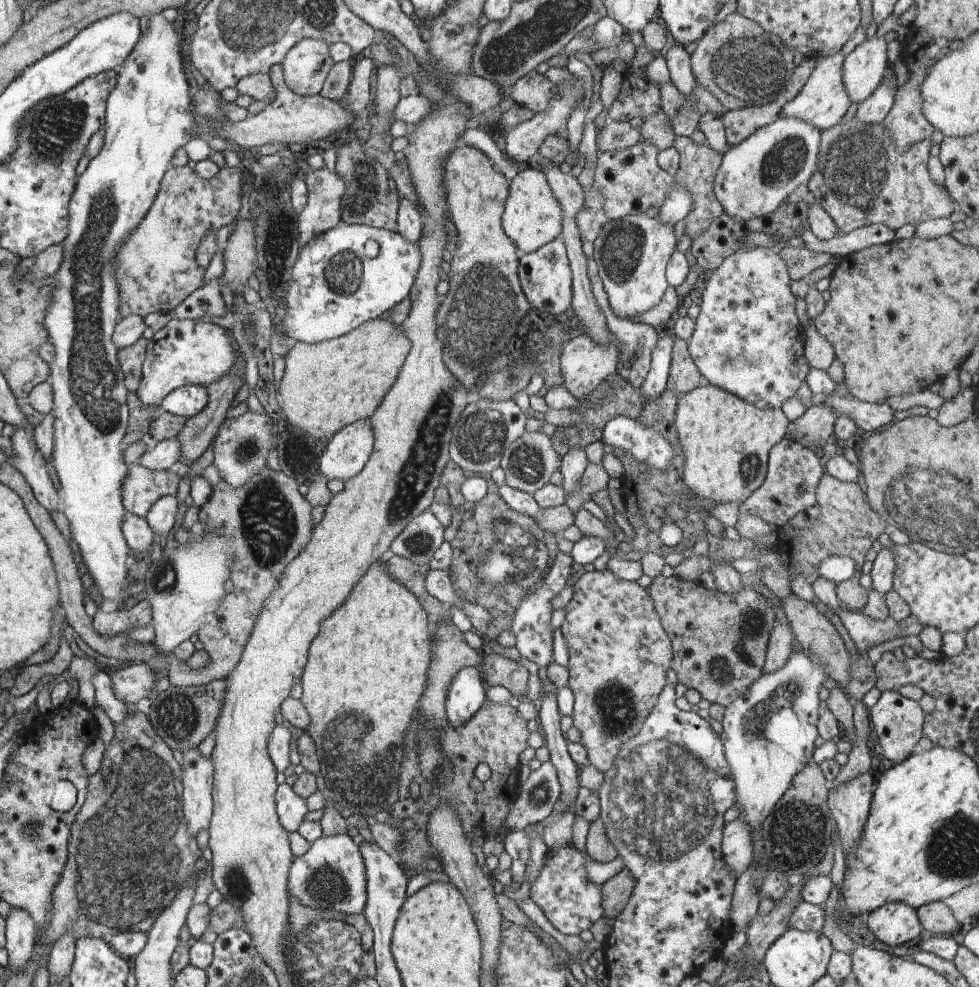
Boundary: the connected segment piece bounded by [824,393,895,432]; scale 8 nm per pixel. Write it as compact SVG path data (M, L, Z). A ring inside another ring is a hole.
M830 393L824 404L835 410L839 416L850 417L865 432L882 430L894 421L895 410L888 403L869 403L856 397Z

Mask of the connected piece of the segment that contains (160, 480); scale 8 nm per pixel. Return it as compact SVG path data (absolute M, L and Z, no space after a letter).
M139 462L132 463L122 482L123 507L145 517L150 507L164 495L176 495L181 478L175 468L148 470Z

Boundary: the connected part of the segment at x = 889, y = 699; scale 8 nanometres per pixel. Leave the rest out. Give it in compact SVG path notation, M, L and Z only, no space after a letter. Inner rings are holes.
M884 691L878 702L869 709L869 719L874 724L874 732L882 747L883 756L895 763L904 762L910 755L918 751L919 740L923 737L925 712L918 701L908 699L899 691Z

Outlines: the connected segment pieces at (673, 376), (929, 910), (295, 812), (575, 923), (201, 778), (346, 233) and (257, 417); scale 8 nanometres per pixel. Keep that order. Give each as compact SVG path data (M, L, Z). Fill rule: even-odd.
M676 339L671 352L671 365L667 388L677 397L689 393L703 383L703 376L698 370L687 347L687 341Z
M942 901L925 904L917 910L922 928L936 934L951 934L960 930L960 923L954 918L952 912Z
M284 781L279 786L276 808L278 809L283 827L288 829L288 832L296 832L304 822L308 812L306 800L298 796L294 792L293 787Z
M575 846L547 849L545 863L537 879L529 886L529 898L540 907L550 924L566 936L579 935L604 915L602 885L588 881L586 867L584 867L587 860L592 860L589 854L579 852Z
M198 749L183 752L183 814L192 839L211 826L214 816L215 765L202 758Z
M345 222L323 232L299 249L287 288L282 330L298 341L319 343L378 318L411 294L420 270L420 249L418 242L405 239L396 231L366 225ZM368 240L374 240L380 248L374 258L364 253Z
M248 410L248 412L238 417L229 420L225 419L215 436L213 450L213 465L219 470L222 479L234 488L241 487L252 479L254 475L257 475L262 470L262 466L266 466L268 452L273 448L276 449L276 445L272 444L272 436L270 436L272 433L274 433L274 424L273 430L270 430L270 420L268 420L268 415L266 414L253 413Z

